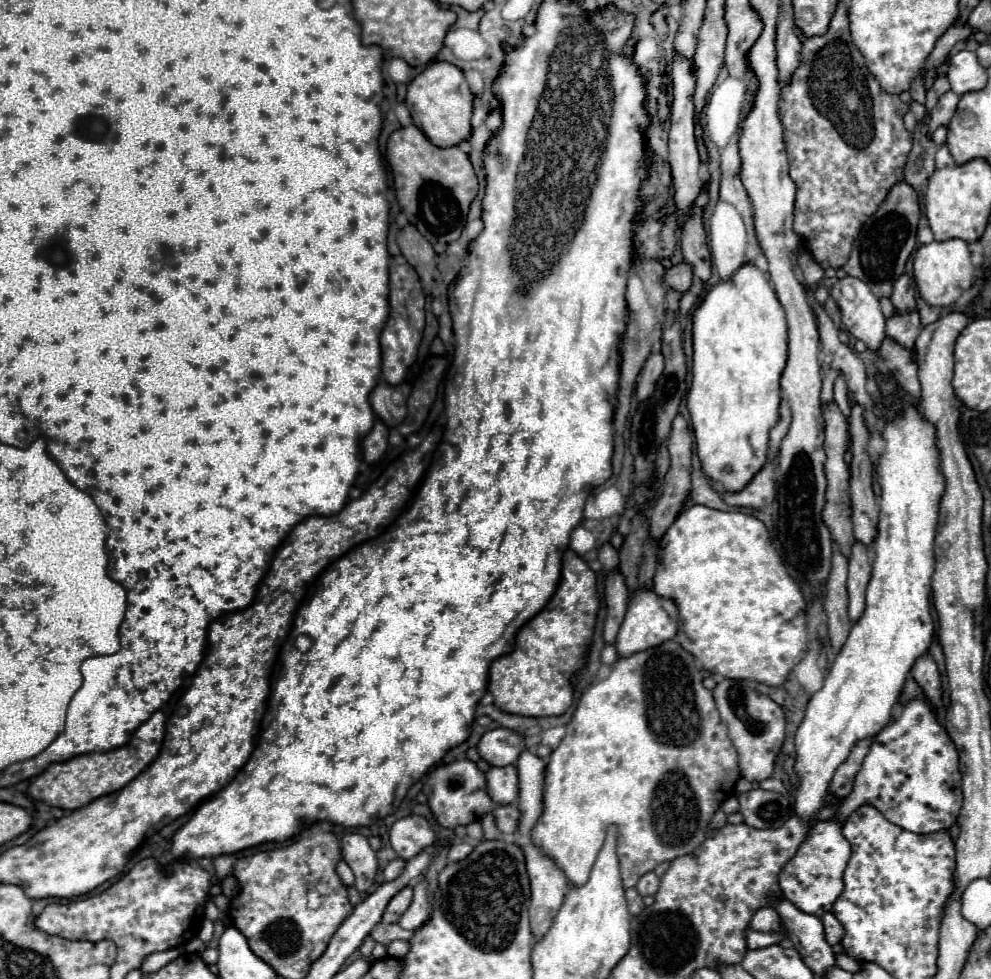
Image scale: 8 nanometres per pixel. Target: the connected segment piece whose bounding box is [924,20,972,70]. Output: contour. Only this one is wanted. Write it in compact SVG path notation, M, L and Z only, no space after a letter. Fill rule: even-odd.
M956 20L956 22L938 38L938 42L936 42L936 46L934 46L934 50L932 50L932 54L928 56L928 62L926 62L924 70L928 70L928 68L938 68L938 66L946 60L950 48L952 48L956 42L970 38L970 34L972 34L972 28L970 28L968 24L960 24L960 22Z

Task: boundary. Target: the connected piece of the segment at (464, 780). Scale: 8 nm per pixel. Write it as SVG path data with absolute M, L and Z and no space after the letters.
M456 760L452 764L434 768L422 792L428 796L428 806L432 810L432 816L442 828L454 830L456 826L468 826L470 822L480 820L484 814L490 814L494 810L494 804L486 792L486 778L470 760Z

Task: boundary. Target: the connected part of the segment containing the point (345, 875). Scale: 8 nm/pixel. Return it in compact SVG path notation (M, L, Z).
M344 860L338 862L336 870L338 870L338 876L340 876L340 880L342 880L344 886L352 886L354 884L354 874L352 874L352 870L348 868L348 864Z

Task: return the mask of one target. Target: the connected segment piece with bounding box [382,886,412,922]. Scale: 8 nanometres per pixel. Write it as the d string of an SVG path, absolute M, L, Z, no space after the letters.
M406 886L406 888L402 888L402 890L388 902L386 912L384 912L384 916L382 916L382 922L398 922L400 916L406 912L406 908L408 908L410 902L412 902L412 888Z

